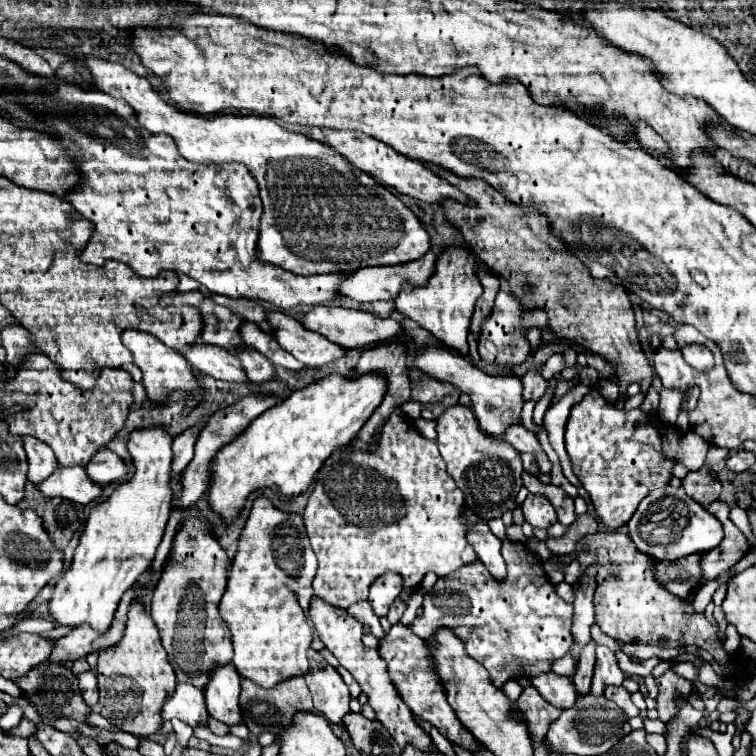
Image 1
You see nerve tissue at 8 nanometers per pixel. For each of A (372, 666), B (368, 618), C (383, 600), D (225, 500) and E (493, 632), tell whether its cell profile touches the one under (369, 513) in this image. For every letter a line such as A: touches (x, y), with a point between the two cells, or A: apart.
A: touches (330, 602)
B: touches (357, 601)
C: touches (381, 575)
D: touches (326, 459)
E: touches (458, 567)

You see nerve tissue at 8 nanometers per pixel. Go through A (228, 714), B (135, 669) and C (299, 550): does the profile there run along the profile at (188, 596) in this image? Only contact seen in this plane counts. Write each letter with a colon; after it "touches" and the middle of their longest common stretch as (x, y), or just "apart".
A: touches (210, 672)
B: touches (162, 644)
C: touches (222, 616)

